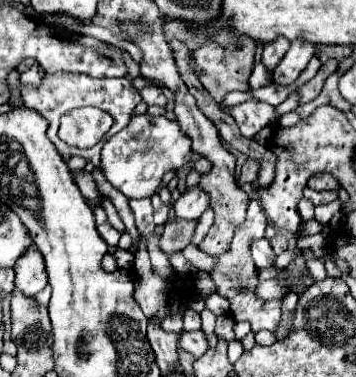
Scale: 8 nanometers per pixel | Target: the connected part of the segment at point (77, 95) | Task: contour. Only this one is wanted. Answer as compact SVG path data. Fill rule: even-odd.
M59 72L59 74L51 74L51 76L43 76L41 80L41 86L25 86L21 84L21 98L25 102L27 108L39 112L47 122L49 122L49 128L47 128L47 136L49 140L57 146L59 154L63 156L71 156L71 154L79 154L83 156L85 160L91 160L95 166L99 166L99 152L101 152L101 146L103 146L103 140L93 146L92 148L81 150L75 148L75 146L69 146L65 144L63 140L59 140L57 136L57 128L59 128L59 118L73 110L73 108L79 108L79 106L95 106L95 108L101 108L105 112L109 112L113 116L113 126L111 126L111 132L109 136L117 134L119 130L123 130L123 126L131 120L131 112L133 108L141 102L141 96L139 96L139 90L127 80L127 78L111 78L111 80L95 80L91 76L85 76L85 74L69 74L69 72Z

